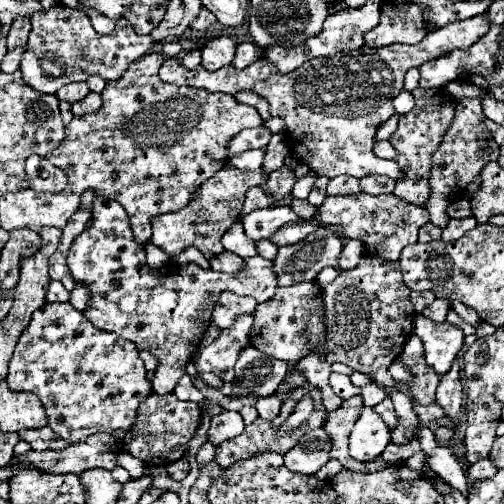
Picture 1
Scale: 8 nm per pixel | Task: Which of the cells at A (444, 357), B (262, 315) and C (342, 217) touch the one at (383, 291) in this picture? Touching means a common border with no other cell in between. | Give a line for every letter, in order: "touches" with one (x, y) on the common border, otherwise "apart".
A: touches (413, 323)
B: touches (324, 317)
C: touches (371, 255)

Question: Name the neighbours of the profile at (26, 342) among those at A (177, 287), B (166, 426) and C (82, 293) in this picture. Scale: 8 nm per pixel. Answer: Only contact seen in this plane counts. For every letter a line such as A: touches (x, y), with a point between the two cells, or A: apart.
A: touches (111, 332)
B: touches (137, 410)
C: touches (74, 308)

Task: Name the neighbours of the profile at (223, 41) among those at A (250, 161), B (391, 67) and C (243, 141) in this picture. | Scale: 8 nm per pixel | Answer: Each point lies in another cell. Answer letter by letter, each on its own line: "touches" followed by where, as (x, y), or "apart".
A: apart
B: touches (214, 69)
C: apart

